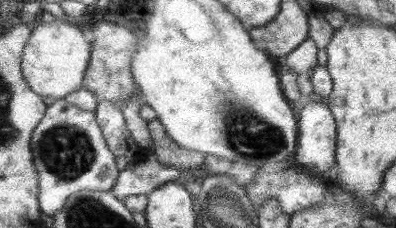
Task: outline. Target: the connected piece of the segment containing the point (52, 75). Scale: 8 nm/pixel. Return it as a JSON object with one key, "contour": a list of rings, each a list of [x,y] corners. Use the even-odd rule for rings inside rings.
{"contour":[[[56,18],[54,22],[39,23],[31,30],[30,39],[27,40],[21,56],[23,77],[29,87],[40,96],[53,97],[56,100],[83,88],[91,54],[91,44],[83,36],[84,28],[77,28]]]}

